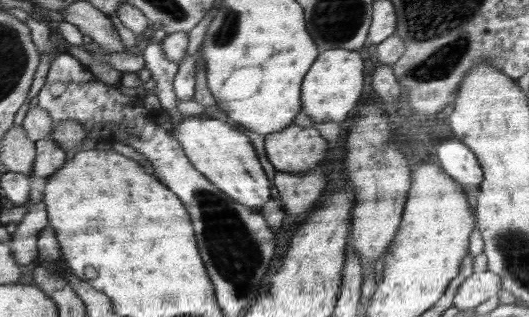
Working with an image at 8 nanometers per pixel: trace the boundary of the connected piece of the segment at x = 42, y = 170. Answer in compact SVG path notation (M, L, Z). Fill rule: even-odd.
M52 137L39 140L37 149L38 159L33 174L49 183L51 177L59 172L63 165L68 163L67 157L69 157L69 153Z

